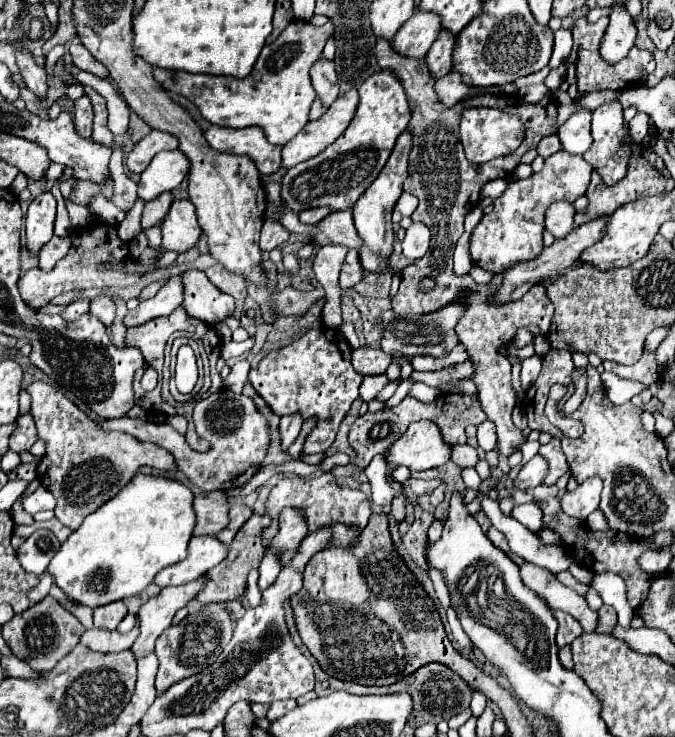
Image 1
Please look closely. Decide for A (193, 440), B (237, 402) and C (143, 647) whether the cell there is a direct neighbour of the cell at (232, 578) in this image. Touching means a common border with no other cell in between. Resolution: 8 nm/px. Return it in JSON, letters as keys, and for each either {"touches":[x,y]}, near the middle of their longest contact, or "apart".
{"A":"apart","B":"apart","C":{"touches":[200,589]}}

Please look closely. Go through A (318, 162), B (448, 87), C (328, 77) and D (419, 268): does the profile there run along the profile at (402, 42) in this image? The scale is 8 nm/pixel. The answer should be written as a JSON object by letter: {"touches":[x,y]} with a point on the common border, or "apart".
{"A":"apart","B":"apart","C":"apart","D":{"touches":[400,55]}}

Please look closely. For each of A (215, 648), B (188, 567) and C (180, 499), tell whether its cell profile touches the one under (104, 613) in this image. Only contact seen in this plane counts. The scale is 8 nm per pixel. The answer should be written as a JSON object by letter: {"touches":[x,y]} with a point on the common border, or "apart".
{"A":"apart","B":"apart","C":{"touches":[108,603]}}

